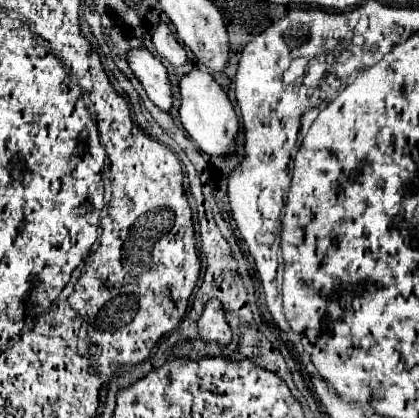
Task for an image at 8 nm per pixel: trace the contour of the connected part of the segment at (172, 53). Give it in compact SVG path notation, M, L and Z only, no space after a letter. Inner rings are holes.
M158 23L152 31L152 43L154 43L156 51L164 59L168 59L172 65L180 67L186 63L186 51L184 51L182 43L178 41L178 37L174 35L174 31L170 29L170 25Z

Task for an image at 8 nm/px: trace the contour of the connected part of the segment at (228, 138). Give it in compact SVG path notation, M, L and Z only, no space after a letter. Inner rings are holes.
M192 67L190 73L182 75L178 83L180 91L180 121L188 135L194 139L194 143L208 155L228 155L234 153L232 141L238 133L238 117L232 109L232 103L226 95L226 91L218 85L214 75L206 71L204 67Z

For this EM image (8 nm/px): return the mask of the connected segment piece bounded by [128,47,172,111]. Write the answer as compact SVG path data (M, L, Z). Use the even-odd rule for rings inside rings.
M132 47L128 51L128 65L132 73L138 77L146 95L164 111L172 107L172 93L168 85L166 67L146 49L146 47Z

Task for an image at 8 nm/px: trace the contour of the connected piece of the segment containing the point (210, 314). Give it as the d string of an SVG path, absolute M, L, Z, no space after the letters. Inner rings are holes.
M212 299L206 303L198 319L198 333L204 343L218 343L222 347L230 345L232 329L226 321L226 311L218 299Z

